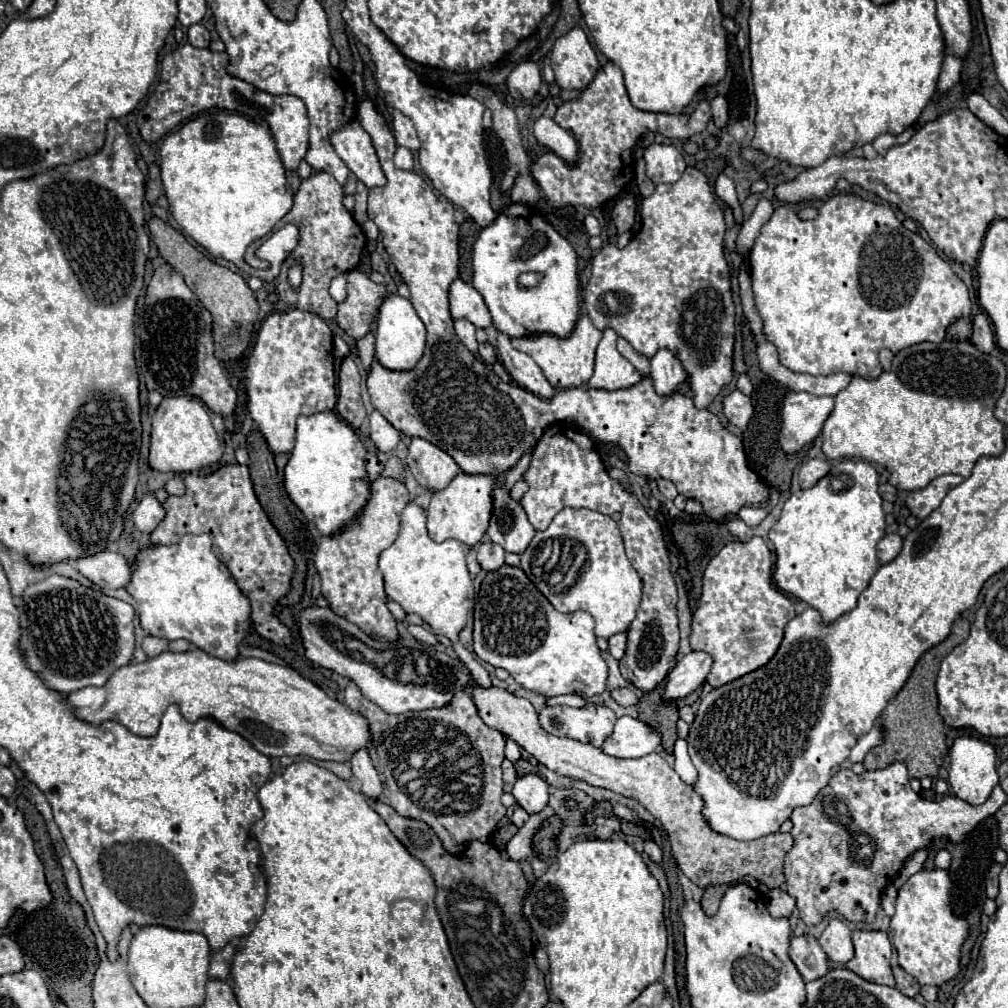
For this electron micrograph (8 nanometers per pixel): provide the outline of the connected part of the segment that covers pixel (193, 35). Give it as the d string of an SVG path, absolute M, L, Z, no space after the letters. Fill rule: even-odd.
M194 24L188 28L188 42L196 48L208 48L210 46L210 32L202 24Z

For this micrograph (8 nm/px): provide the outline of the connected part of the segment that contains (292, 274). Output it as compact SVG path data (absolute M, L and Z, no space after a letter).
M302 262L298 264L294 264L292 266L292 270L288 272L288 282L290 282L290 286L298 292L298 288L300 288L300 284L302 284L302 270L304 270L304 266L302 266Z

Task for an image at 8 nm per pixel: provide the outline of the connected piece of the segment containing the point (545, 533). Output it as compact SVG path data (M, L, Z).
M564 508L554 516L554 520L546 530L536 532L526 552L520 554L520 568L526 572L528 578L532 578L532 572L528 570L532 570L530 562L532 562L532 552L536 552L536 544L540 544L540 540L562 537L578 540L584 544L584 548L588 550L586 564L582 568L580 580L568 592L554 594L550 588L544 588L544 596L548 596L552 604L556 604L558 612L586 610L588 614L592 614L592 618L596 620L596 636L610 638L616 632L626 632L630 628L628 624L632 624L636 616L636 608L642 598L642 580L624 554L624 542L622 542L618 524L612 520L612 516L606 516L600 512L592 512L586 508L580 508L580 510Z

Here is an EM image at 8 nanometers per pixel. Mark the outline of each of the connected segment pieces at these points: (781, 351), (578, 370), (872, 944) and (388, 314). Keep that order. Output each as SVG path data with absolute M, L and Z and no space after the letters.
M836 194L822 202L818 208L818 216L814 220L800 220L796 212L782 204L774 210L772 218L762 226L762 232L758 234L752 250L750 250L750 278L756 298L758 314L764 322L764 334L768 340L776 346L780 364L786 366L792 372L806 372L806 374L832 374L832 372L848 372L852 376L864 376L864 378L876 378L880 376L882 368L878 362L878 352L882 348L888 348L892 352L900 352L908 346L920 344L920 342L942 342L946 338L946 330L950 324L954 324L958 318L970 318L972 316L972 298L968 292L968 286L954 274L954 270L936 254L936 250L916 232L910 232L902 226L902 222L896 218L896 214L890 210L890 206L874 204L870 200L860 198L858 194Z
M584 314L580 316L574 332L568 338L558 338L554 334L536 334L536 336L526 336L526 338L512 338L512 346L532 356L552 386L566 390L566 388L578 388L590 380L592 370L594 370L594 352L600 338L602 338L602 332Z
M856 930L852 934L852 942L856 956L846 964L846 968L864 980L894 986L894 974L890 968L892 944L888 934L884 930Z
M390 294L382 302L380 314L378 314L376 360L388 370L398 370L398 372L400 370L412 370L418 364L418 360L422 358L424 344L426 344L426 328L424 328L422 320L418 318L412 302L398 296L398 294Z

